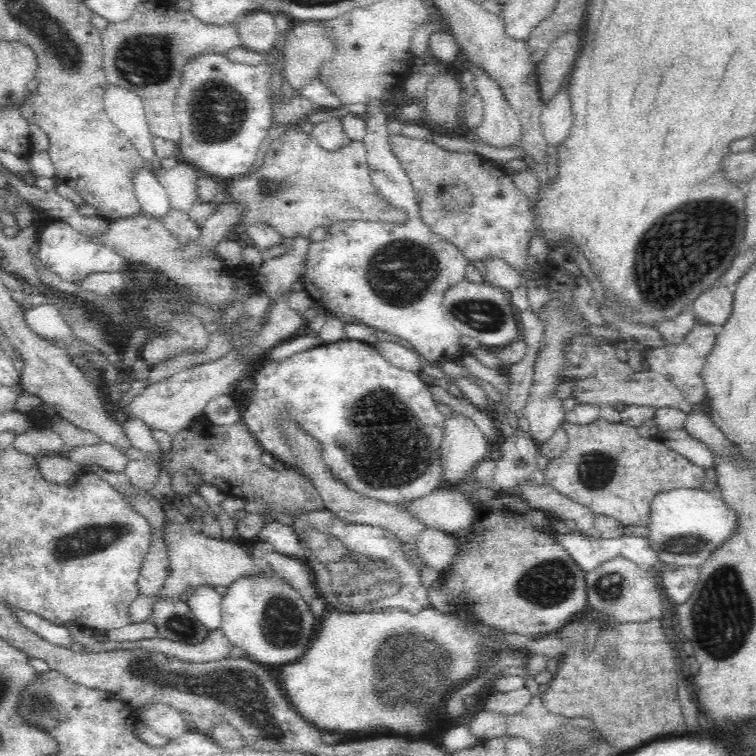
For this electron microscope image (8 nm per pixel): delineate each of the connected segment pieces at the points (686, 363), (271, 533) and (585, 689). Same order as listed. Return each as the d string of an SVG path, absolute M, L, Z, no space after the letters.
M698 322L694 326L694 330L690 330L690 334L686 334L686 340L682 344L670 344L664 342L668 346L660 346L660 348L648 348L644 352L644 360L646 360L646 368L658 372L660 376L666 376L682 394L688 402L692 404L706 404L706 388L704 388L704 380L702 380L702 368L708 360L708 354L714 348L716 342L716 332L714 326L710 324L702 324Z
M270 522L266 524L260 534L258 534L260 542L268 542L274 546L274 552L284 554L284 556L292 556L298 558L302 562L308 562L310 552L302 548L298 536L292 532L292 528L288 526L288 522Z
M650 620L650 622L646 622L646 624L616 624L616 622L614 622L614 624L608 624L608 628L604 628L604 630L598 632L596 644L594 644L592 652L586 656L586 654L584 654L584 650L586 650L584 642L586 642L588 626L586 626L586 624L580 624L580 622L570 622L570 624L566 624L562 630L558 630L556 634L552 634L552 636L564 640L566 646L568 646L568 650L564 652L564 656L562 656L562 660L560 660L558 676L550 682L550 688L540 696L542 702L544 702L544 708L546 708L548 712L556 714L556 716L566 716L566 718L588 718L588 720L592 720L592 722L596 724L596 728L600 730L600 734L604 736L604 740L608 740L610 746L614 746L614 748L618 748L618 750L632 750L632 748L642 746L644 742L656 742L656 738L660 738L660 736L654 736L654 734L664 734L664 738L686 736L688 730L686 730L684 714L680 712L682 706L660 706L662 696L666 696L666 694L670 694L670 692L676 694L676 680L678 680L678 674L676 674L676 662L674 662L674 656L676 656L676 644L672 644L672 642L668 640L668 634L664 634L664 632L666 632L666 630L662 628L662 620Z

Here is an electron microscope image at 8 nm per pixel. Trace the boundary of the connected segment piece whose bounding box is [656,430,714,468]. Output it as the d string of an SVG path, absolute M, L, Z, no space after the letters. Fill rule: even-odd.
M686 430L658 432L656 440L664 442L664 446L668 446L674 452L678 452L680 456L684 456L686 460L690 460L696 466L714 468L714 452L704 442L700 442L696 438L690 438Z

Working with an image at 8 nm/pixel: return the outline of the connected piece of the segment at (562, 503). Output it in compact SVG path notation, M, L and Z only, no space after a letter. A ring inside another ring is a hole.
M530 478L522 480L518 484L522 488L522 498L536 510L542 512L550 512L554 514L558 520L574 520L576 532L584 534L584 536L596 536L594 530L594 514L590 508L570 500L568 496L562 496L556 488L552 486L538 486L538 484L530 484Z

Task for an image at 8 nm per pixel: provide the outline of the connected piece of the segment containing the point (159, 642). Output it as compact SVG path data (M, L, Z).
M222 630L208 632L206 640L198 640L198 644L178 644L162 638L144 638L138 642L122 642L116 646L116 650L150 650L150 652L160 652L164 656L174 656L182 662L216 662L224 660L232 652L232 644L226 638Z

